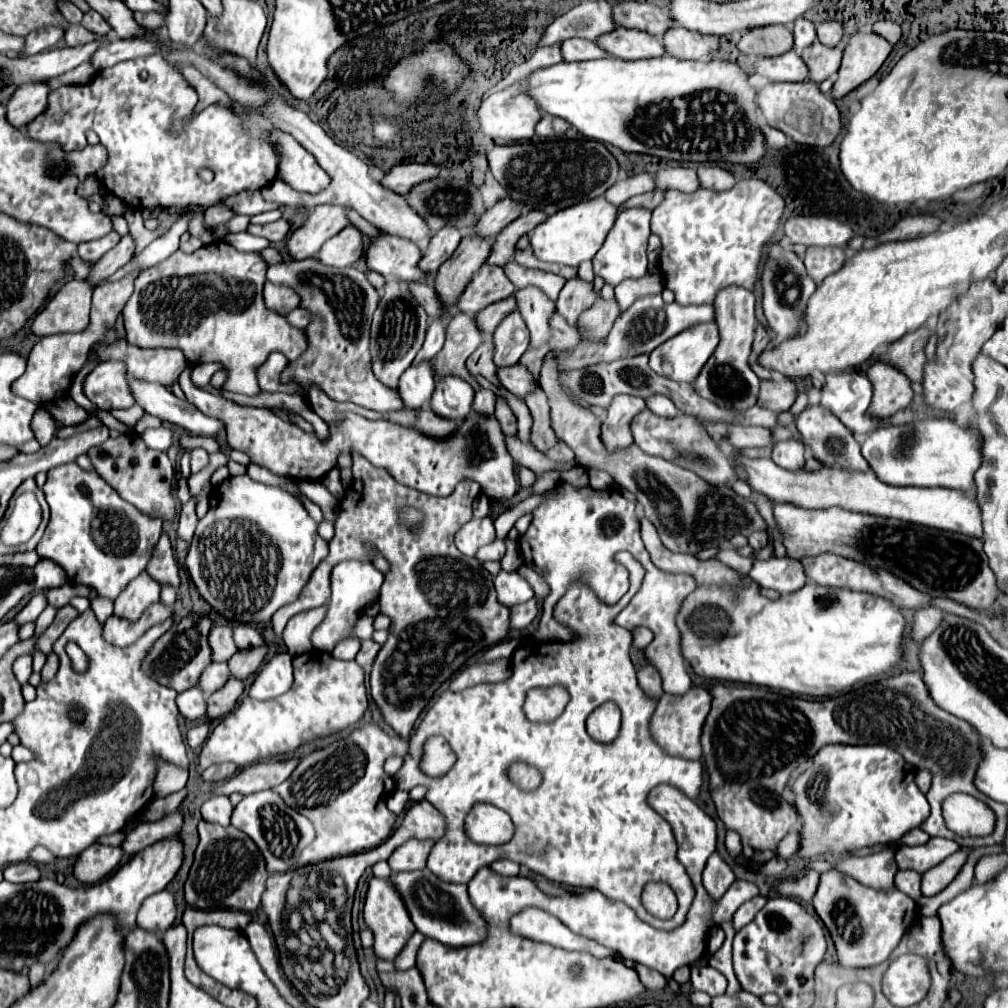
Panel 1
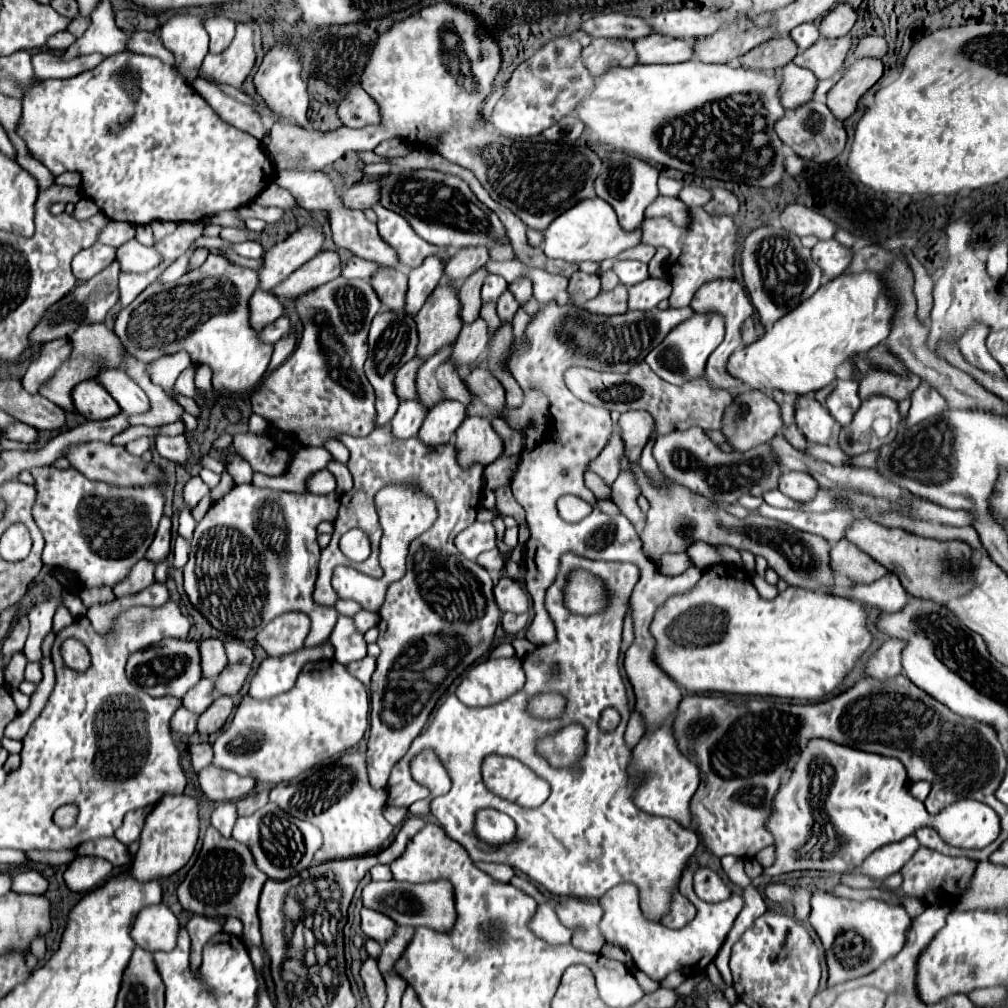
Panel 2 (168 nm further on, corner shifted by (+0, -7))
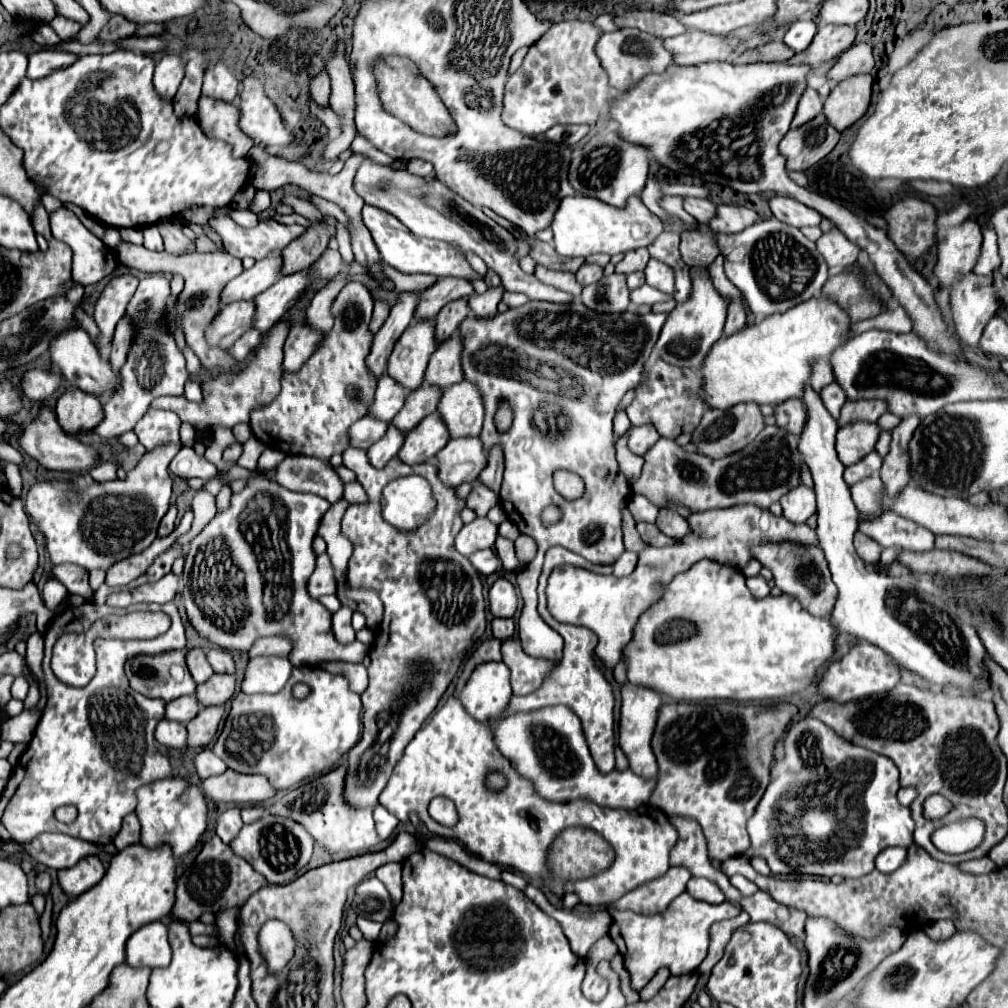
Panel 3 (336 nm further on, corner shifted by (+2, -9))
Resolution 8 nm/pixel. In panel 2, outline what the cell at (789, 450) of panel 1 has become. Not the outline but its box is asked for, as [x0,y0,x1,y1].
[779,471,817,501]

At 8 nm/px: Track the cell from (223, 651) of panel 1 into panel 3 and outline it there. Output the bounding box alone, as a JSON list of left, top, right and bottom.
[187,649,213,683]

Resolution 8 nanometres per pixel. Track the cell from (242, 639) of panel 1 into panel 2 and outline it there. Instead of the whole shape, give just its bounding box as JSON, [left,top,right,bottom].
[225,639,255,663]

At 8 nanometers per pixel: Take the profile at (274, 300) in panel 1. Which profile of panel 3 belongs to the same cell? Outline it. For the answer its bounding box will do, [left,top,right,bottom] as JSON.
[205,301,255,349]

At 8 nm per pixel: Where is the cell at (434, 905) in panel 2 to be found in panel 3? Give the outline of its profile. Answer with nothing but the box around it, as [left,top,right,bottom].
[351,877,391,923]

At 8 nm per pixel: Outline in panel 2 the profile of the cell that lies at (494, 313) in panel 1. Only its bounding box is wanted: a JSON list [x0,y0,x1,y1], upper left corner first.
[453,317,489,367]

